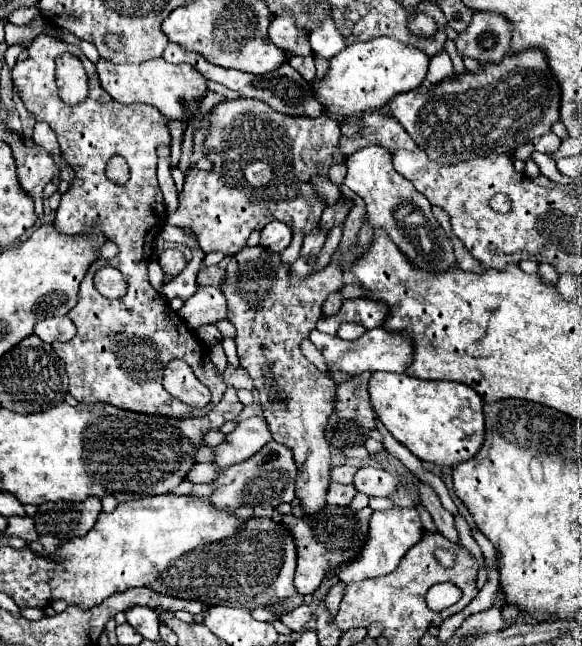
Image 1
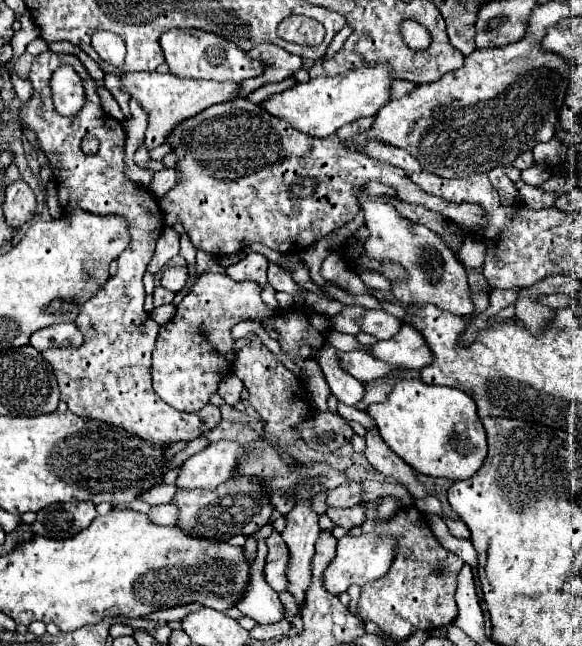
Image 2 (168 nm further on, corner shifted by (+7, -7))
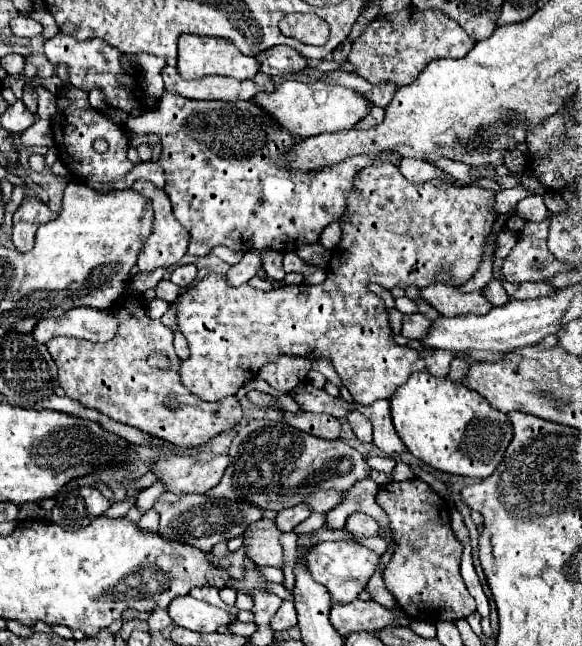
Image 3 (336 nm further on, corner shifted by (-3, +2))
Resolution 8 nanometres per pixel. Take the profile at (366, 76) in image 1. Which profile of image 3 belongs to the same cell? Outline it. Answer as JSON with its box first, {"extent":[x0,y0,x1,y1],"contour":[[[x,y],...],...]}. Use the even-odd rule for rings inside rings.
{"extent":[251,80,369,138],"contour":[[[287,80],[273,94],[259,92],[259,96],[251,98],[253,104],[259,104],[269,116],[289,134],[301,138],[309,138],[323,132],[343,132],[351,130],[361,118],[369,114],[369,102],[343,86],[329,86],[323,82],[307,82],[307,80]]]}

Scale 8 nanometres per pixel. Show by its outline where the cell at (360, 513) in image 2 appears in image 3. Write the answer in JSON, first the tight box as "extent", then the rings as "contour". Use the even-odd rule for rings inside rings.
{"extent":[345,512,379,538],"contour":[[[355,512],[347,518],[347,524],[345,528],[357,536],[357,538],[367,538],[367,536],[379,536],[379,524],[371,518],[371,516],[365,516],[361,512]]]}

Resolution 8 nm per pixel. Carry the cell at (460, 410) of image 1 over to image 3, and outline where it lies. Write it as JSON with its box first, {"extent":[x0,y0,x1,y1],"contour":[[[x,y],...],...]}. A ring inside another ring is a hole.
{"extent":[391,372,513,476],"contour":[[[415,372],[407,384],[391,396],[391,414],[399,438],[413,456],[435,470],[459,476],[491,476],[513,436],[507,414],[491,408],[479,392],[447,378],[435,378],[429,372]]]}

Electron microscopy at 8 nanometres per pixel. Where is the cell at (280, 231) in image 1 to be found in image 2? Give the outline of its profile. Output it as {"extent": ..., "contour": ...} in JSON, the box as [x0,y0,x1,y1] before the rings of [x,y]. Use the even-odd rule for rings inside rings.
{"extent":[227,253,269,285],"contour":[[[247,253],[239,263],[227,267],[227,275],[235,281],[257,281],[259,285],[267,283],[269,261],[261,253]]]}

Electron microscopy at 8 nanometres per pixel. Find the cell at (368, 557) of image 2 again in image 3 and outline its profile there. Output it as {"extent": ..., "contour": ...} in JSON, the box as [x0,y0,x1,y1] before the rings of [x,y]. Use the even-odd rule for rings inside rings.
{"extent":[305,540,379,604],"contour":[[[339,540],[339,542],[315,544],[311,550],[307,550],[305,562],[307,562],[307,568],[313,576],[313,580],[327,588],[333,604],[349,604],[365,590],[367,580],[373,576],[373,572],[377,568],[379,556],[361,544],[351,544],[351,542]]]}

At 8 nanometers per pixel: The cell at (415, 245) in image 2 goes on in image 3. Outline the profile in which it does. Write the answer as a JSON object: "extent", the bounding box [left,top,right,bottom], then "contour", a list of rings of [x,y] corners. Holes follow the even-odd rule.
{"extent":[421,284,491,316],"contour":[[[431,284],[421,290],[421,298],[427,300],[441,316],[459,316],[459,314],[487,314],[491,304],[485,300],[483,292],[461,294],[451,284]]]}

